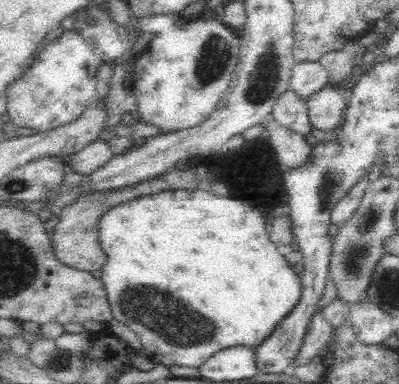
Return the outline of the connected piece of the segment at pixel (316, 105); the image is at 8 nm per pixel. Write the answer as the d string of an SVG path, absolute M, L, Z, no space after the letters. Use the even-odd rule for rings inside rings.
M326 86L307 103L310 121L320 131L342 131L349 106L336 87Z

